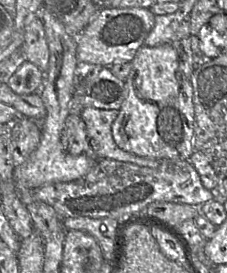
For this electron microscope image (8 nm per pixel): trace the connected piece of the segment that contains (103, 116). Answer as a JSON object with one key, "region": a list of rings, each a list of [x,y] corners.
{"region":[[[84,107],[81,111],[80,116],[85,122],[87,136],[97,159],[111,159],[138,166],[153,163],[155,159],[137,156],[116,145],[111,128],[118,113],[119,110],[102,110],[94,107]]]}

